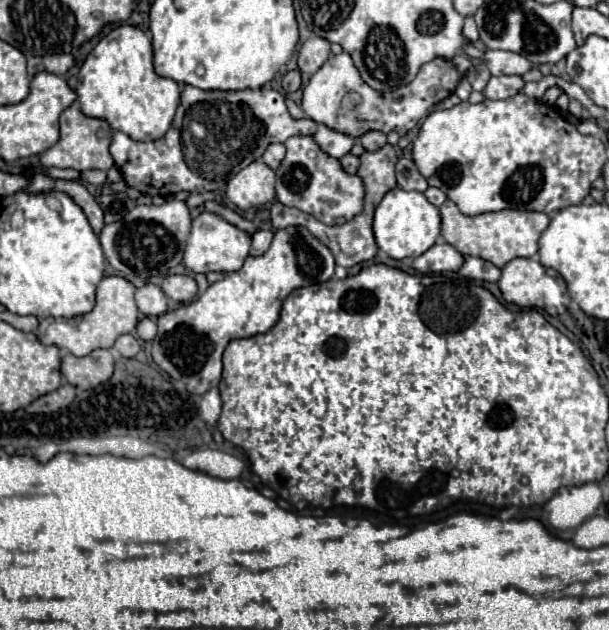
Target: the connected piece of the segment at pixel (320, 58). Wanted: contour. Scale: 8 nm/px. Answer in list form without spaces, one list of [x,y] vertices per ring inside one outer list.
[[[310,37],[298,51],[298,67],[302,73],[316,73],[330,57],[330,43],[322,37]]]

